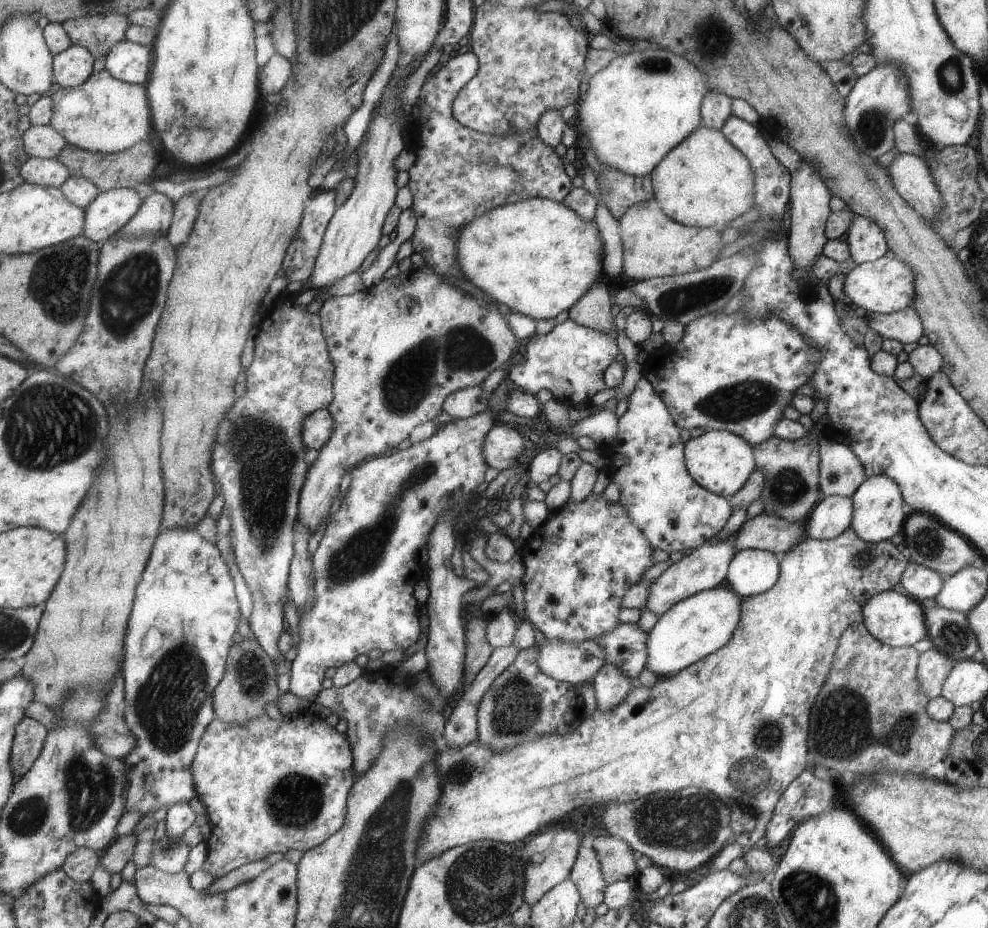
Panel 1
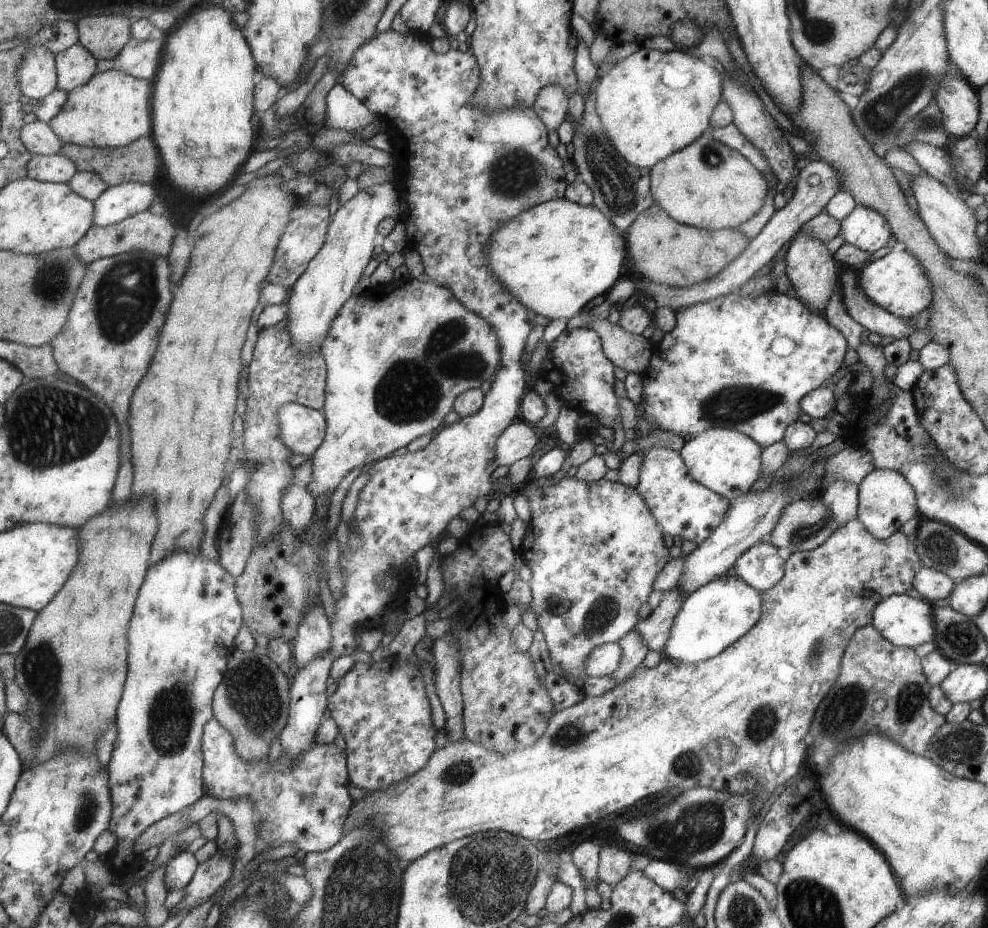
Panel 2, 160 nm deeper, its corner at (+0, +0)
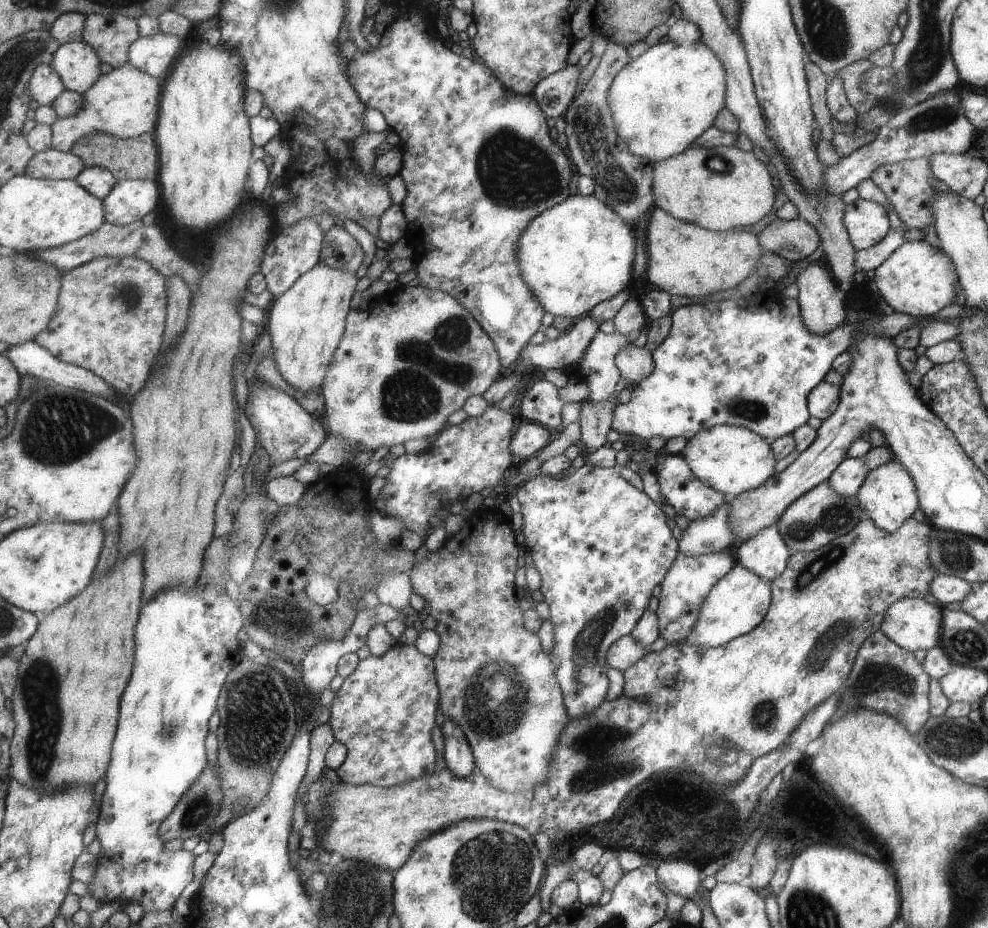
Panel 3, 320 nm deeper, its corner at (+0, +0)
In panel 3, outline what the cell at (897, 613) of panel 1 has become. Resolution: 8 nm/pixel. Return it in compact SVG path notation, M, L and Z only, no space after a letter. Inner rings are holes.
M903 597L888 606L879 629L905 650L929 650L940 641L941 615L925 600Z

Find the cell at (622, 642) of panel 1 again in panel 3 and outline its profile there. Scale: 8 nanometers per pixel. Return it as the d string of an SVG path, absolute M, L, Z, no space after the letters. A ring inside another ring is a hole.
M727 550L706 555L678 554L661 581L658 606L654 611L658 622L658 636L667 643L685 640L698 620L698 613L704 598L716 582L728 574L734 564L736 564L735 557L731 551Z

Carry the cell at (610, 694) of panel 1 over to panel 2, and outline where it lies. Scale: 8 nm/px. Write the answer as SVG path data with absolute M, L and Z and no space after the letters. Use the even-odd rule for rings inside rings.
M631 629L616 642L621 647L622 653L617 668L610 675L613 680L616 680L617 684L625 677L633 674L635 667L641 663L645 654L647 654L648 648L635 629Z

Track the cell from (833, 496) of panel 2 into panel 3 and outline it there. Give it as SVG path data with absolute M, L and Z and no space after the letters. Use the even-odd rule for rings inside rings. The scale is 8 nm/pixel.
M846 456L826 481L837 494L853 497L867 472L867 465L861 457Z

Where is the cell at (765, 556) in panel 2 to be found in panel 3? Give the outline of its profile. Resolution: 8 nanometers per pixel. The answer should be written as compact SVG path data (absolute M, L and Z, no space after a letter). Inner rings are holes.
M773 523L745 539L732 551L735 562L770 582L786 567L789 550Z

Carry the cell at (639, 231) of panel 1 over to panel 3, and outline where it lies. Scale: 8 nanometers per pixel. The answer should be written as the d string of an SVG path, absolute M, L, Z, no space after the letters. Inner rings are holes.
M652 207L647 215L647 254L646 274L653 286L664 290L667 294L685 297L705 297L717 290L727 290L747 278L757 270L761 262L762 250L759 239L746 228L710 231L703 227L673 218L659 207Z

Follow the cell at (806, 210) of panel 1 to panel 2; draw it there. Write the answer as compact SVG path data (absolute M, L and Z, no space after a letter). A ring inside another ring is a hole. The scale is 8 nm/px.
M799 230L791 238L784 259L786 276L794 288L796 296L802 303L805 302L809 309L824 311L834 289L840 286L838 279L840 267L837 266L834 256L825 249L825 243L811 237L810 232Z

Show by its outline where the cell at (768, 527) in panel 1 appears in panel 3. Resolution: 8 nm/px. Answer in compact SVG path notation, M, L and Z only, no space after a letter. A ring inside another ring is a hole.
M821 481L797 497L780 514L779 520L775 523L783 543L789 550L789 555L791 555L795 552L809 552L821 548L835 537L848 533L862 517L864 517L864 513L855 496L846 497L837 494L827 481Z

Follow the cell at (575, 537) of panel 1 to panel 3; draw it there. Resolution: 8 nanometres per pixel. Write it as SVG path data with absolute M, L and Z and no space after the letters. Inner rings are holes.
M587 463L579 468L570 476L563 476L559 480L536 473L530 478L524 478L517 481L517 491L515 496L520 504L520 513L522 516L522 532L524 534L523 546L526 553L532 558L533 567L540 576L539 592L543 595L543 600L549 608L550 615L548 619L552 622L554 628L554 645L552 646L551 661L555 666L556 681L560 685L563 692L564 706L569 717L579 717L586 713L591 713L593 709L601 706L607 690L607 652L609 648L616 642L618 638L629 635L636 622L640 620L640 616L644 613L645 606L649 602L651 590L657 582L661 582L664 574L671 568L672 562L677 556L677 542L671 536L667 524L665 524L665 514L649 500L648 495L644 491L640 492L637 488L629 485L625 479L619 475L619 469L613 467L596 467Z

